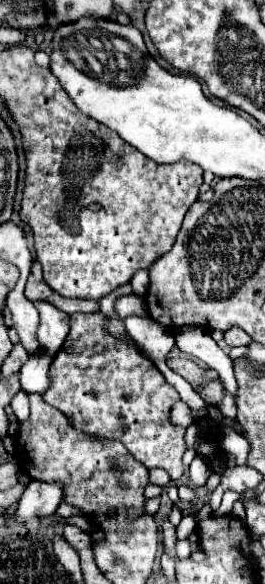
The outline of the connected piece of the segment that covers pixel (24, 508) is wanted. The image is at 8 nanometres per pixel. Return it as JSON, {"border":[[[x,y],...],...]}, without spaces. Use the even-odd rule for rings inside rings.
{"border":[[[32,481],[16,509],[16,523],[26,525],[30,519],[50,517],[62,503],[62,487],[42,481]]]}

